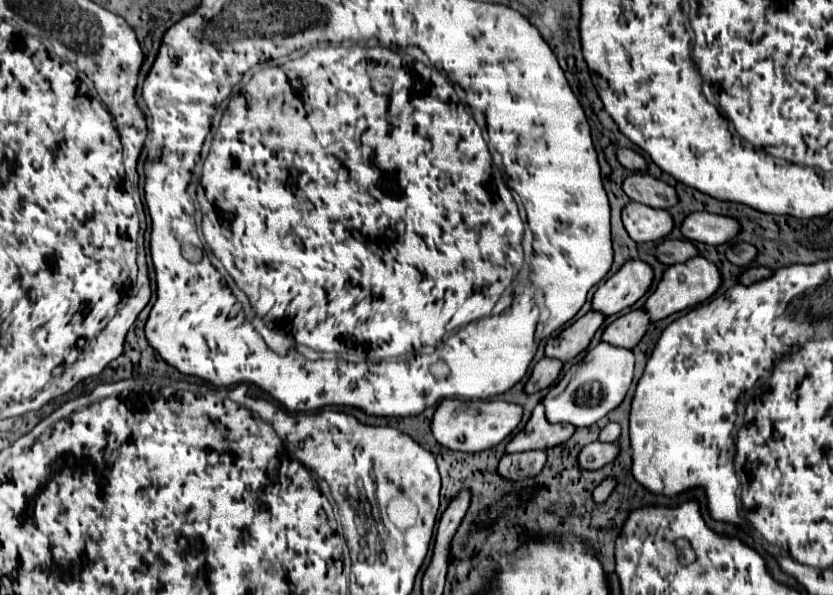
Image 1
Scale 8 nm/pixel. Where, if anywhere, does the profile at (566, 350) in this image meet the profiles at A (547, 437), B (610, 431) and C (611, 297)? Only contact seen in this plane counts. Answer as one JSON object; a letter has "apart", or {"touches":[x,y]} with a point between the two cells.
{"A":"apart","B":"apart","C":{"touches":[599,313]}}

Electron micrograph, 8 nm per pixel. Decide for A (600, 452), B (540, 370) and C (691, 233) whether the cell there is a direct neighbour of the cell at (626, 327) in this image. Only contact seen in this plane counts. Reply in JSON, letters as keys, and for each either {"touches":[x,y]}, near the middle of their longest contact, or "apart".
{"A":"apart","B":"apart","C":"apart"}

